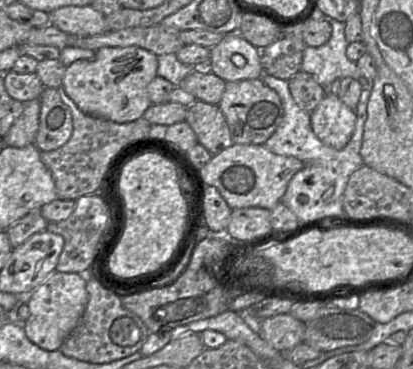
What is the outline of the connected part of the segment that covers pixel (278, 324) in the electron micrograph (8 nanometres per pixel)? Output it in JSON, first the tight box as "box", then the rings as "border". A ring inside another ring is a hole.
{"box":[260,314,305,352],"border":[[[289,314],[262,320],[260,335],[274,349],[288,352],[304,341],[305,323]]]}

